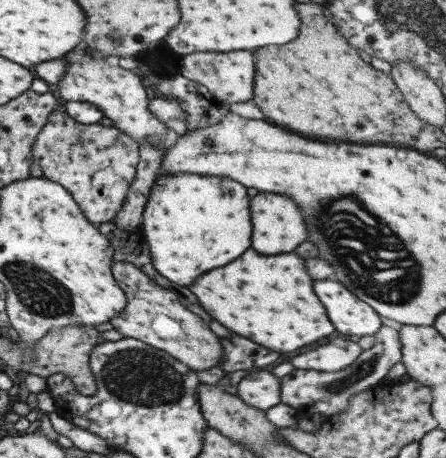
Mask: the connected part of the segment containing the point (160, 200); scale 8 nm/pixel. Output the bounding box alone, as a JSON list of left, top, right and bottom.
[139,173,251,285]

